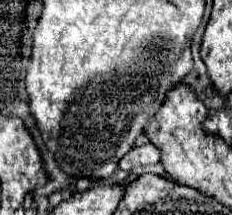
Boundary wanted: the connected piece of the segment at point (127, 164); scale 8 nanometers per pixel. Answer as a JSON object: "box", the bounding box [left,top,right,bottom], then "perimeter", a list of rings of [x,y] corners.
{"box":[118,142,160,172],"perimeter":[[[150,142],[142,144],[142,146],[134,146],[118,164],[120,170],[130,172],[136,166],[146,166],[146,164],[158,164],[160,160],[160,152],[154,150],[156,146],[150,146]]]}

